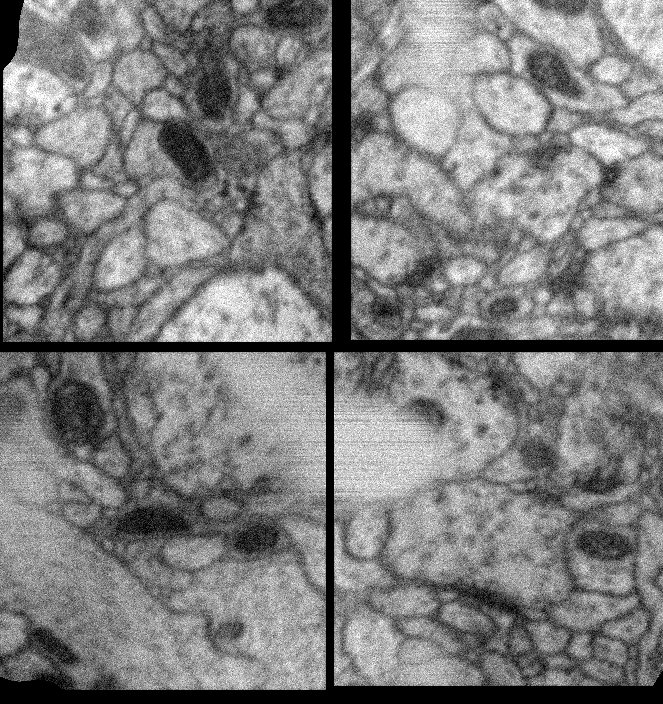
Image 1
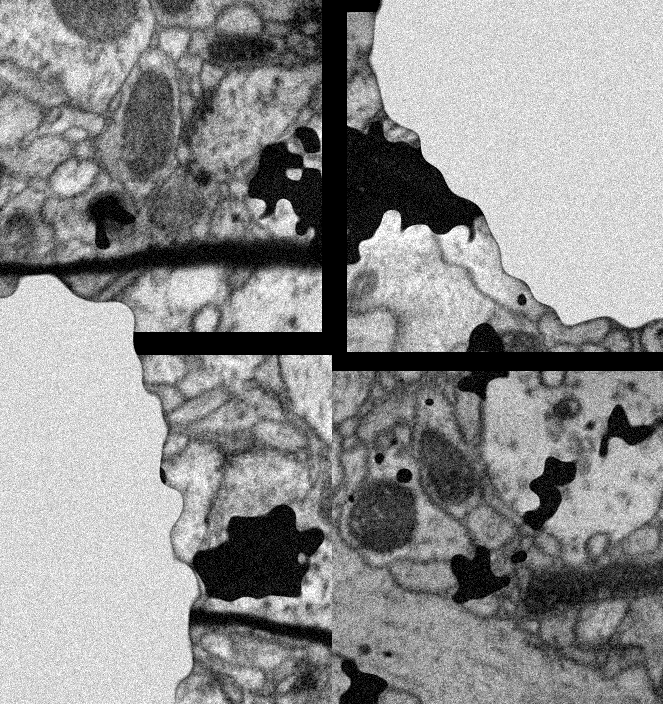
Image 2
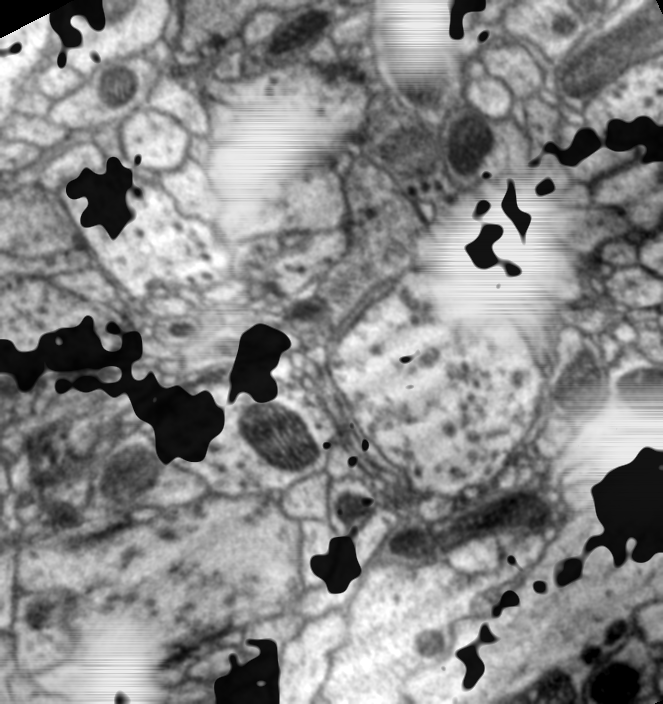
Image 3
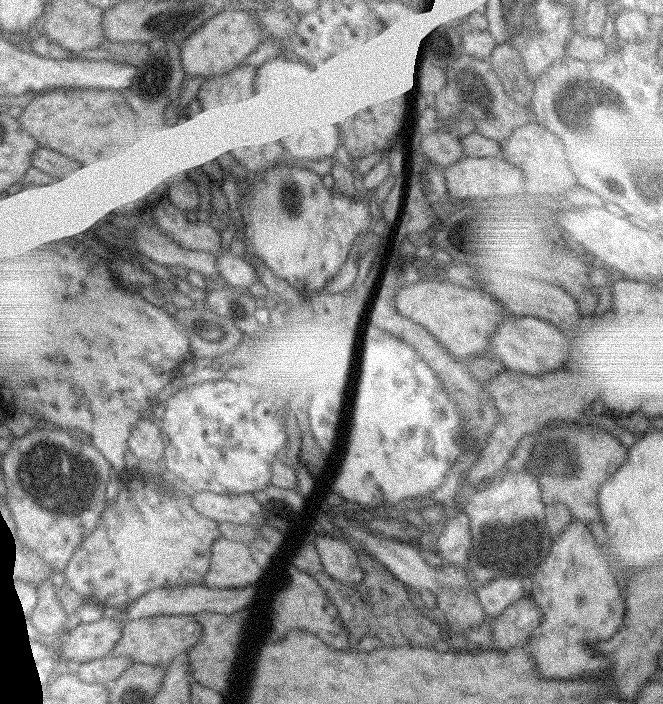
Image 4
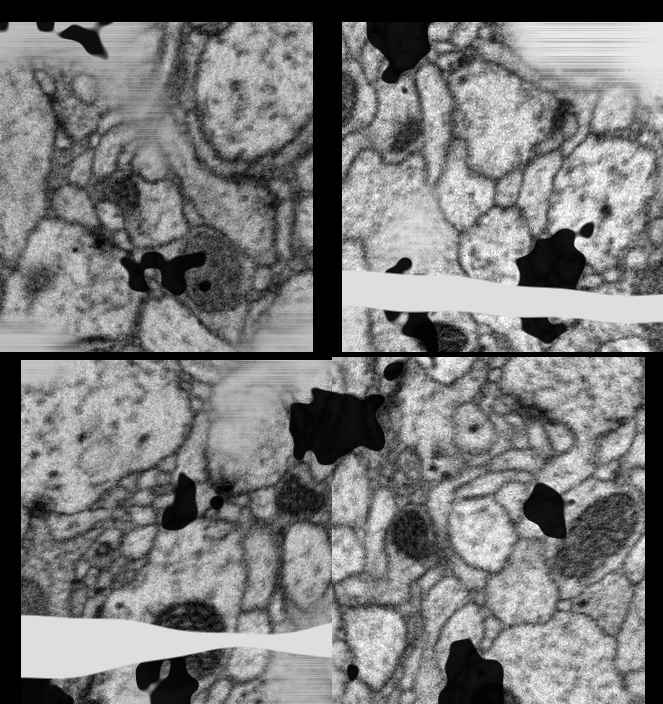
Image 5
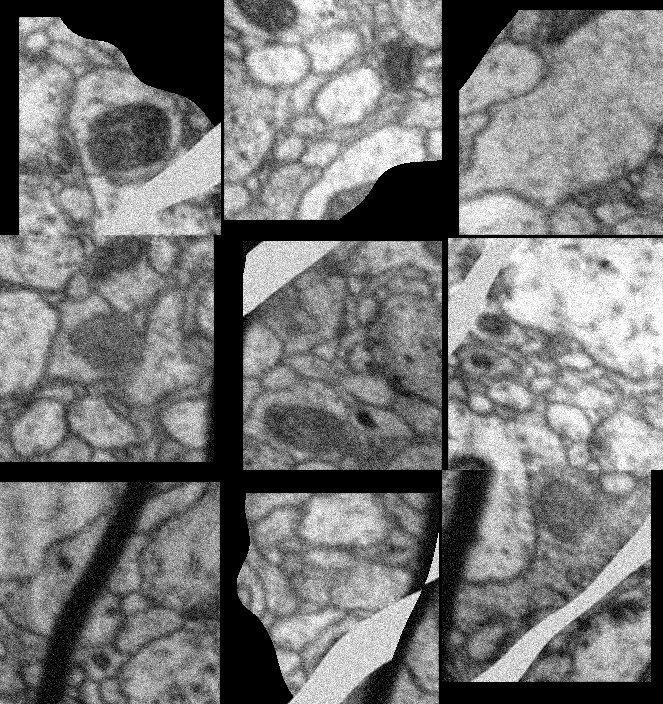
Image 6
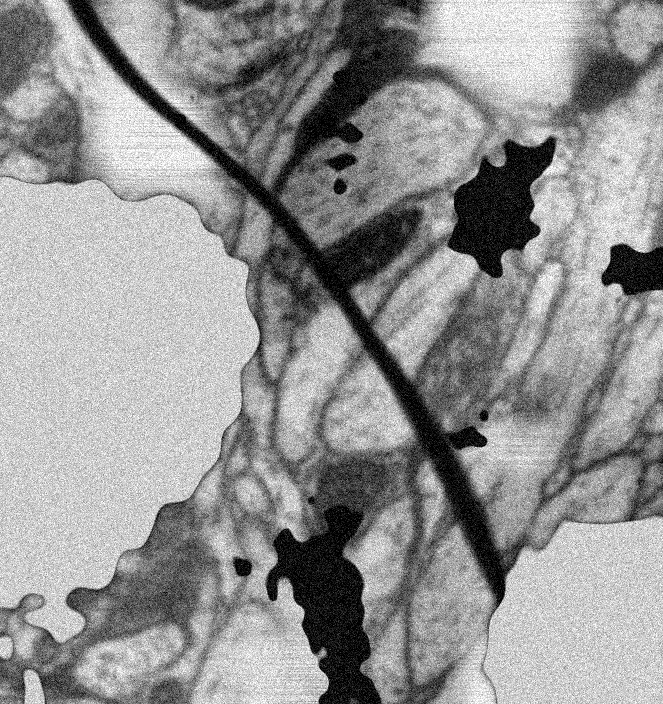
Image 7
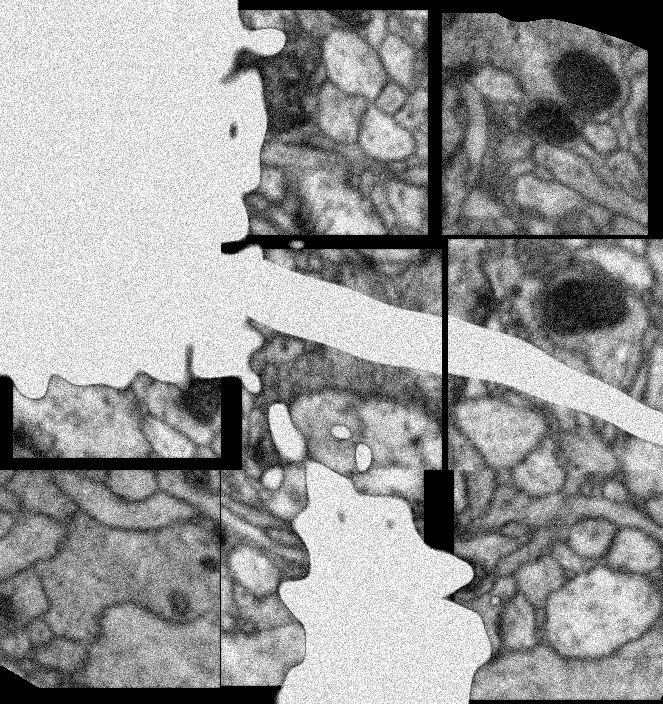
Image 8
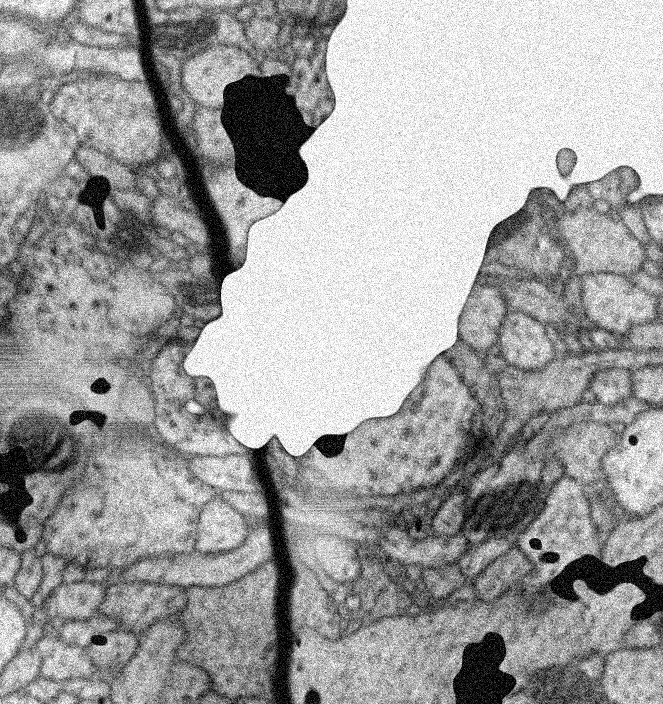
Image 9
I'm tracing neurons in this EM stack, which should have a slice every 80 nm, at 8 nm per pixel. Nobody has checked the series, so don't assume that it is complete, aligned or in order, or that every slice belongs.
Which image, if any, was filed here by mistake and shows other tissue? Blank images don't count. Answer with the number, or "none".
7

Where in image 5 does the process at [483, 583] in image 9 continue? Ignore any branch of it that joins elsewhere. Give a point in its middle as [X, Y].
[73, 205]

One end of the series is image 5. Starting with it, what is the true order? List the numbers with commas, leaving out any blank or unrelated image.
5, 6, 4, 9, 8, 1, 3, 2

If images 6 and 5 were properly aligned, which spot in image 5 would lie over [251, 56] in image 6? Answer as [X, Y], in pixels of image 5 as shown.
[230, 687]

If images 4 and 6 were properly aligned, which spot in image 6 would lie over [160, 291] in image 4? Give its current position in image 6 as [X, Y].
[555, 348]

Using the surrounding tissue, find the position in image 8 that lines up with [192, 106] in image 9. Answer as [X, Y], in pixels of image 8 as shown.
[317, 67]

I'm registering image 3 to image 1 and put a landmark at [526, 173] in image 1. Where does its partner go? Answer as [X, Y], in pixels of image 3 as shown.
[142, 214]

